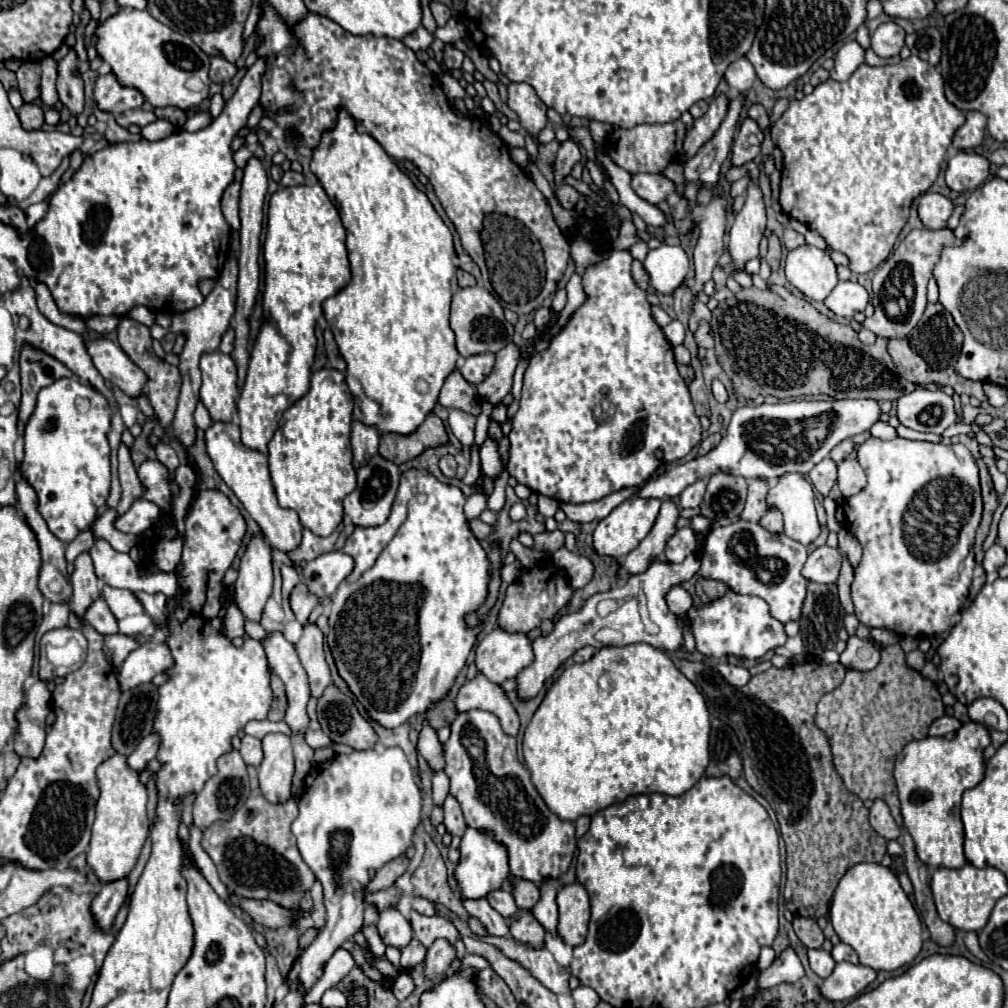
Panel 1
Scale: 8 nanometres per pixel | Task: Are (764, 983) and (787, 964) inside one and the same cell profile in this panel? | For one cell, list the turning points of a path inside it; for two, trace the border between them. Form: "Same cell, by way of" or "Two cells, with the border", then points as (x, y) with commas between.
Same cell, by way of (788, 965)

